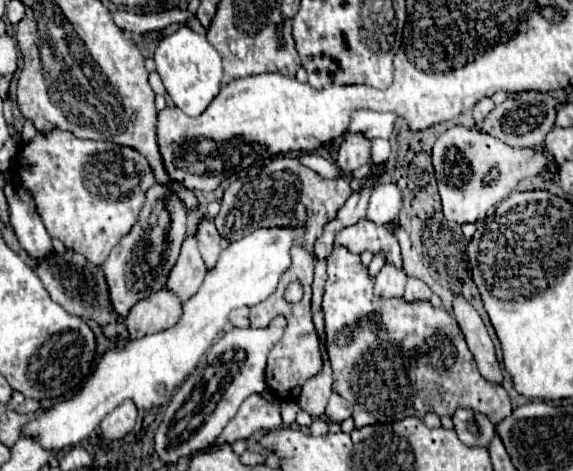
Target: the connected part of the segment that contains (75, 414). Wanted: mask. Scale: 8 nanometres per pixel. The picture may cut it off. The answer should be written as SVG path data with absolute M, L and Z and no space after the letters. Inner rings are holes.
M261 228L231 242L207 272L199 292L183 304L183 314L173 328L109 348L99 358L95 372L83 388L29 420L23 426L23 436L39 438L45 450L63 450L85 440L101 420L127 398L131 398L137 408L155 408L169 402L175 388L195 370L201 356L223 330L229 312L237 306L255 306L275 292L281 274L291 264L289 248L301 244L301 238L303 228Z

